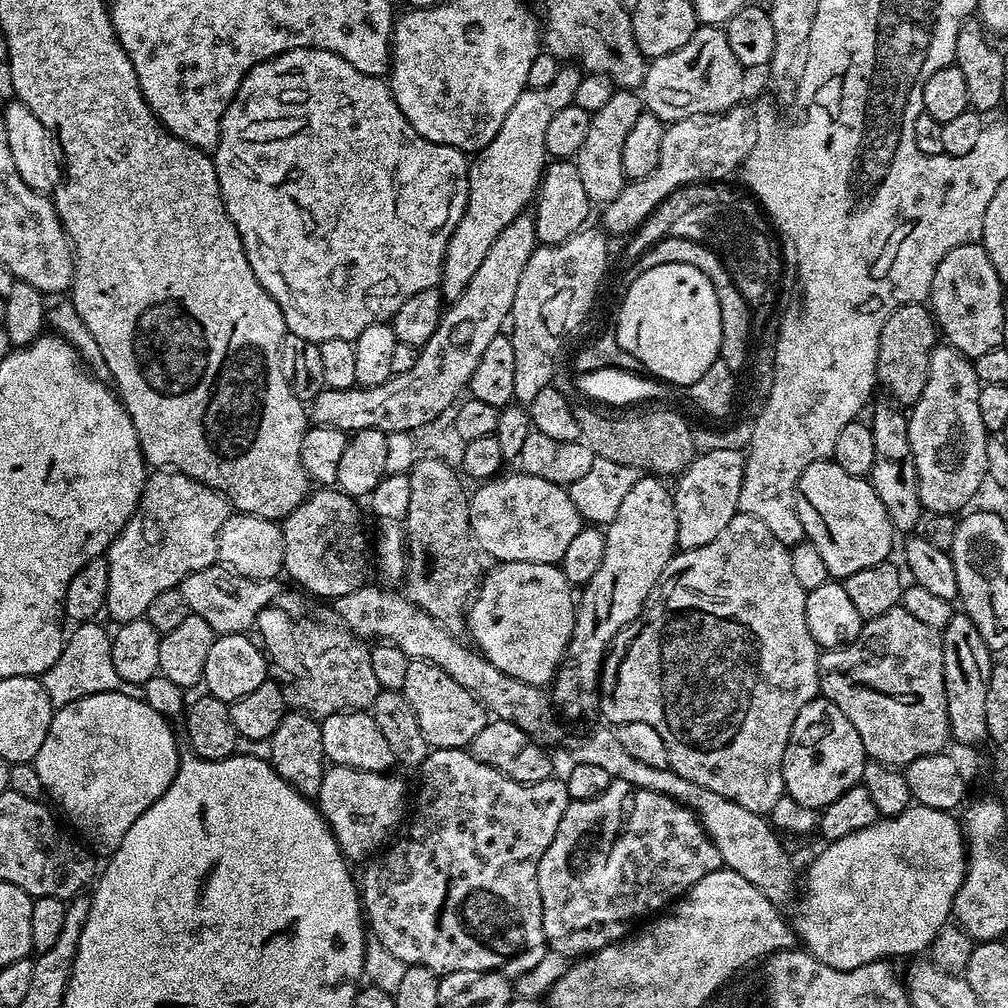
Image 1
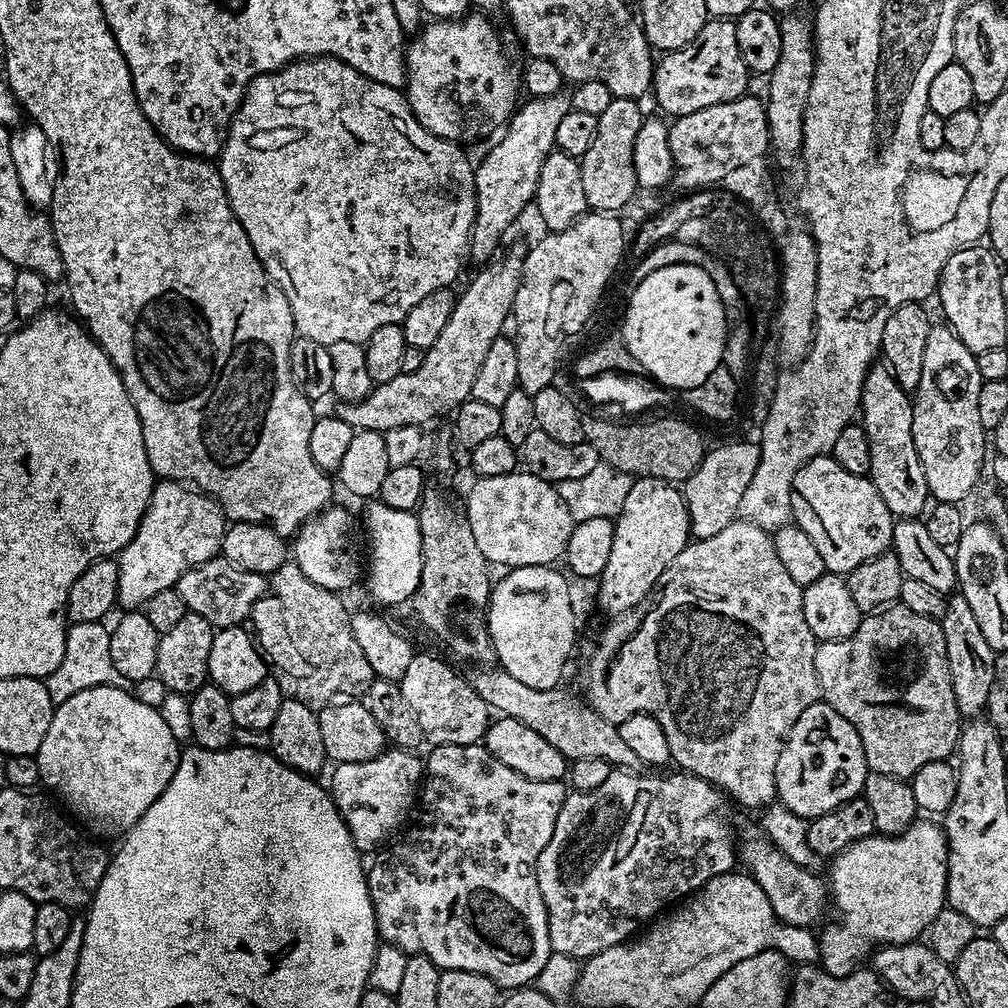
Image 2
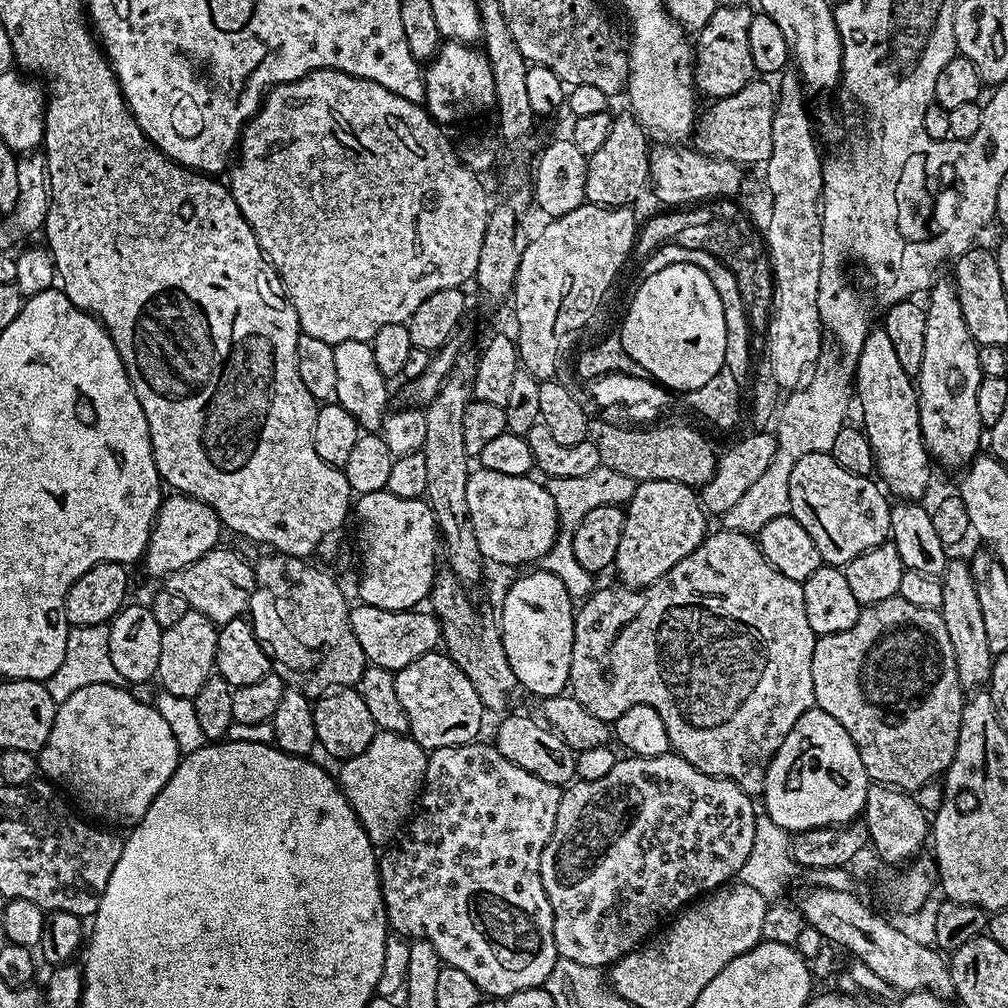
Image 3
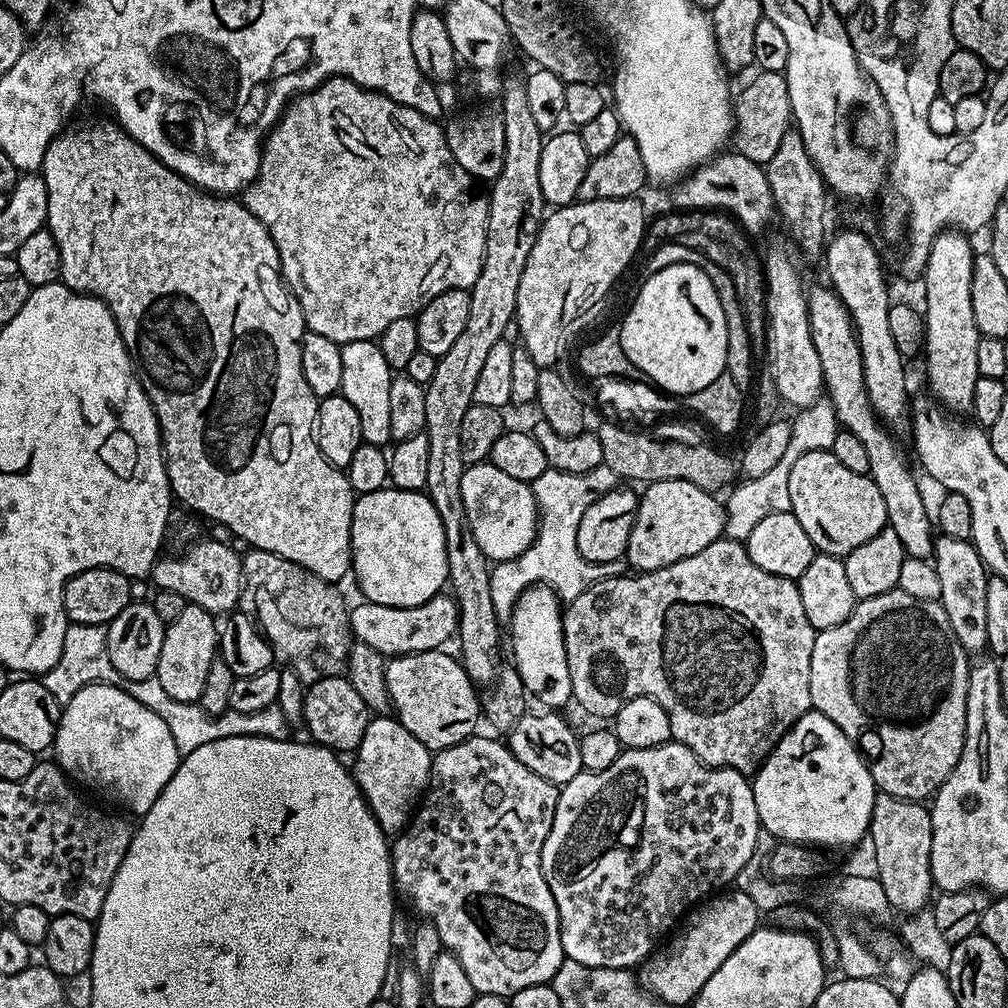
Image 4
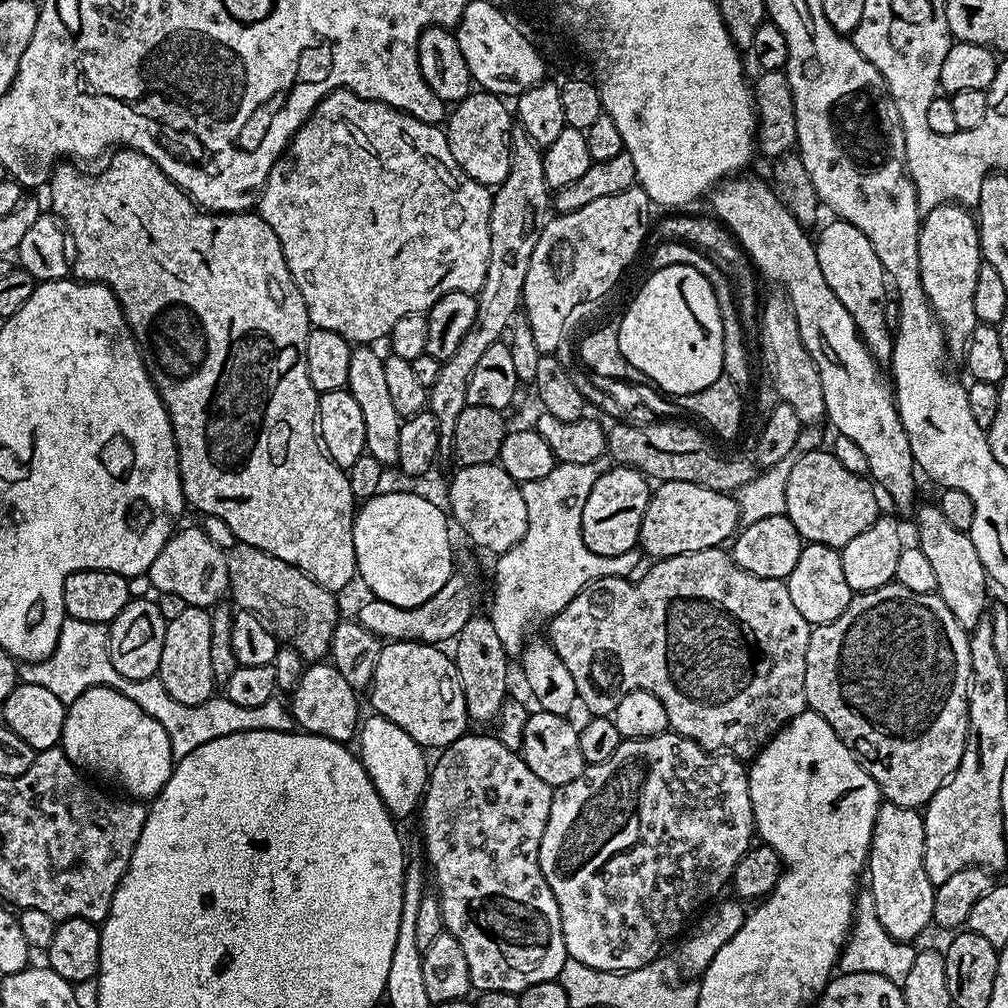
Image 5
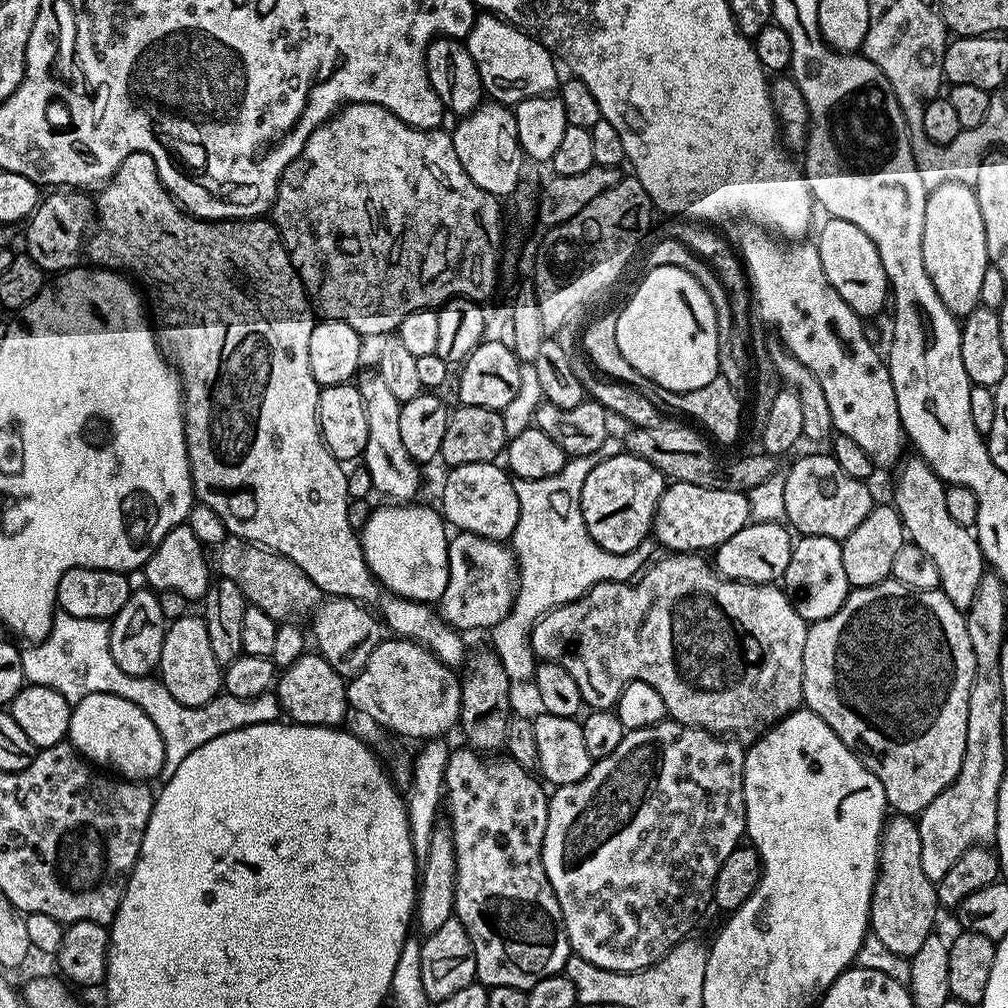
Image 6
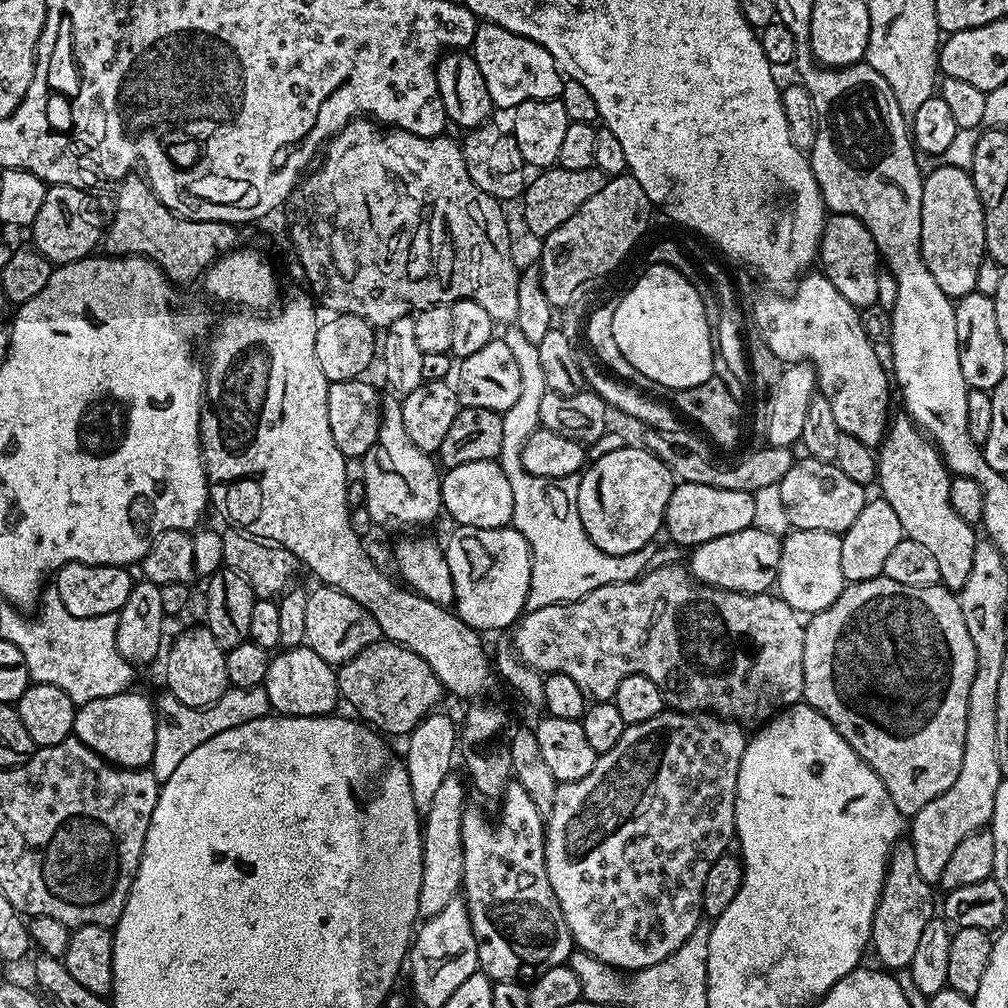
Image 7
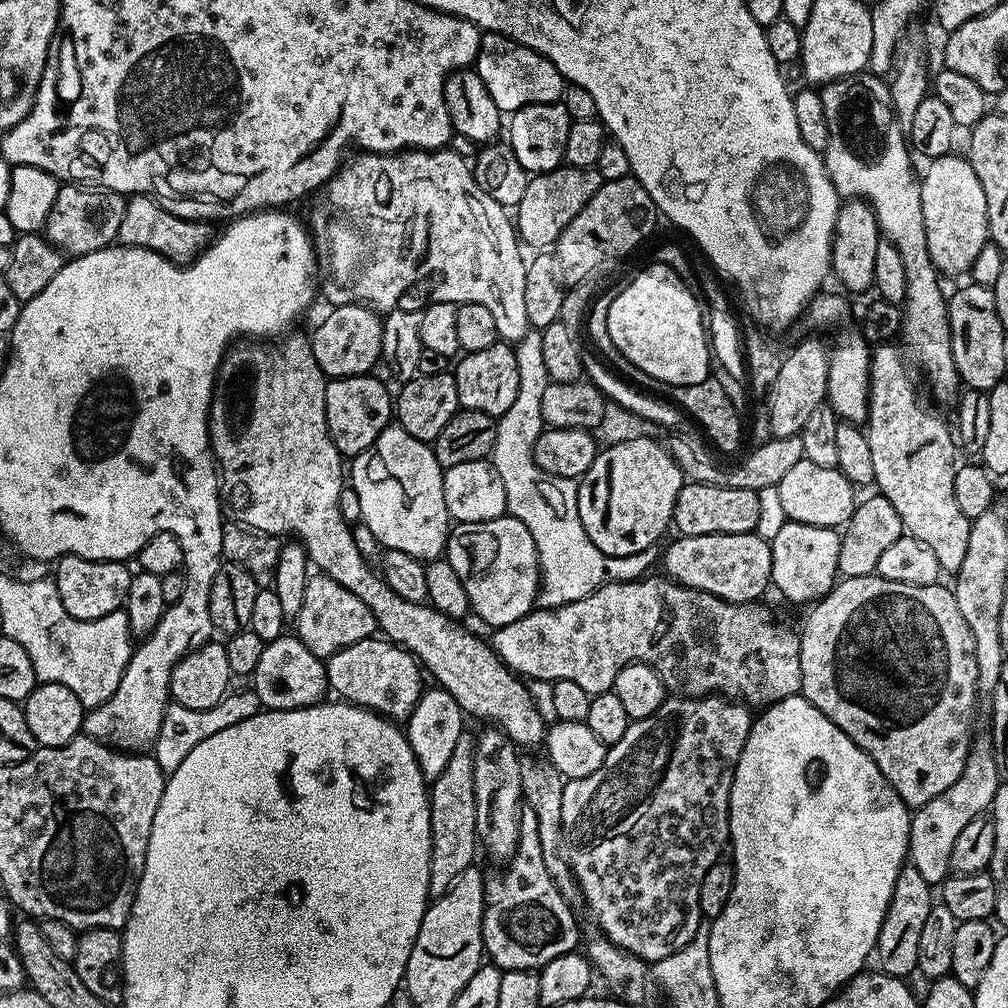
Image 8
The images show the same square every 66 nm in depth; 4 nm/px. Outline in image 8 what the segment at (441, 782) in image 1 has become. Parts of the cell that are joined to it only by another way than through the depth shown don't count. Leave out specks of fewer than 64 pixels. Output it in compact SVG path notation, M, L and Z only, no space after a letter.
M525 807L521 811L520 844L505 868L508 869L501 876L489 875L484 881L484 950L487 959L505 972L539 970L550 958L573 951L581 943L582 932L580 936L576 929L573 905L562 898L546 870L546 862L542 862L542 842L538 842L534 810Z

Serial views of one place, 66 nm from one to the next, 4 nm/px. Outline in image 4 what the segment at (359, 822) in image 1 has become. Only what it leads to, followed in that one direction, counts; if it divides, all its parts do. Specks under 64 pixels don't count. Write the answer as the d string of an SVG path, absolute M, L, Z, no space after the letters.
M380 714L369 719L366 733L354 754L352 773L385 835L397 835L407 827L428 787L432 757L431 749L419 742L396 717Z

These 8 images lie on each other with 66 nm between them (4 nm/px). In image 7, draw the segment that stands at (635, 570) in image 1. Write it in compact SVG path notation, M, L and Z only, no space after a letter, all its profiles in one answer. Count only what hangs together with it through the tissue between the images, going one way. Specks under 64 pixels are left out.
M677 483L670 494L670 502L666 502L663 531L676 544L695 546L702 542L710 542L710 538L722 538L722 534L734 534L738 530L752 527L754 522L754 498L751 492L742 490L722 490L718 486L702 486L701 484Z

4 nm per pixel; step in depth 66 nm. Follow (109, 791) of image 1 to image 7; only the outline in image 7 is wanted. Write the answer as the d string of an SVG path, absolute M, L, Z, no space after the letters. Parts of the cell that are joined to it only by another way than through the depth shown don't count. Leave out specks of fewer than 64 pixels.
M136 691L96 698L79 705L76 711L73 735L108 763L120 768L148 768L156 749L156 709L151 699Z

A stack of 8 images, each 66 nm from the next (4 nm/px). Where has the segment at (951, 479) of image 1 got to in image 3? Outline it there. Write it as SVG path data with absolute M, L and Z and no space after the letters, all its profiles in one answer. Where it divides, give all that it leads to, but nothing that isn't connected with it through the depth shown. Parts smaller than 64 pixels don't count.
M937 279L926 296L926 347L918 377L922 438L937 465L963 469L981 451L986 429L982 418L978 418L978 382L982 375L979 353L966 326L955 283Z

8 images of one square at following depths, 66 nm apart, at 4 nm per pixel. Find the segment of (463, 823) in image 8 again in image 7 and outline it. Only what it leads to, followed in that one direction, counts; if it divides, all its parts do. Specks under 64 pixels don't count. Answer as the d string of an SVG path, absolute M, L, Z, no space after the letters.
M453 774L443 780L430 802L430 810L422 816L422 886L418 890L418 917L424 920L434 918L450 902L457 900L464 887L462 818L466 811L465 781L460 781L458 776Z

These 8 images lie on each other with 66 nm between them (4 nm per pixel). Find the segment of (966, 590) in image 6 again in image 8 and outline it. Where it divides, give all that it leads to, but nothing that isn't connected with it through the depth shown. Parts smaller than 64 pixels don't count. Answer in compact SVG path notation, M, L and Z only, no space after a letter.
M892 342L877 343L870 352L872 365L868 375L866 431L870 442L870 458L874 461L874 484L875 487L880 487L877 488L879 495L885 496L890 506L898 510L898 518L902 518L905 533L918 538L918 542L930 546L930 550L934 550L934 558L938 558L941 569L945 573L954 574L966 559L970 534L974 530L973 521L968 520L966 514L962 514L962 510L958 510L958 502L954 499L958 445L949 421L947 424L943 414L936 409L939 407L925 393L925 397L920 393L920 388L916 385L917 373L909 357L899 347L896 349L893 344Z

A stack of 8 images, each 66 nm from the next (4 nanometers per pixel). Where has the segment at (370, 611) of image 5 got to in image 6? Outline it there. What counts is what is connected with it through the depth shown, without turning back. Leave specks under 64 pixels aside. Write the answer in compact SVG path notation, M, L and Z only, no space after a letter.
M457 531L448 541L449 584L438 601L438 611L444 622L461 634L475 628L490 630L506 614L516 597L518 565L507 543L482 538L478 534Z

